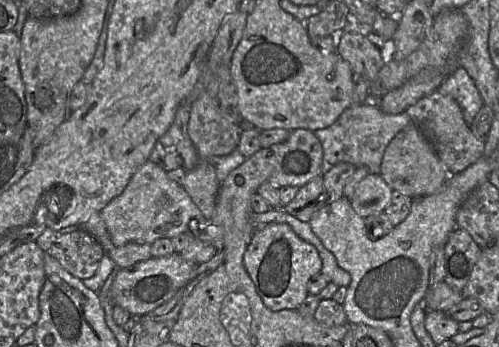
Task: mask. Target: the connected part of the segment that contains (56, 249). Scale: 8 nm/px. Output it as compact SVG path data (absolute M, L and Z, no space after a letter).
M83 229L61 235L46 253L81 280L95 275L105 255L98 241Z

